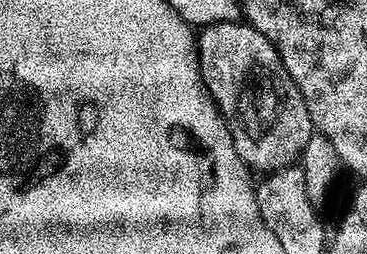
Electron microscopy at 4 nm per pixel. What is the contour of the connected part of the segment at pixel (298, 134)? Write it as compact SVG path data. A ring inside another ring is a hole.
M243 20L206 25L198 33L200 74L224 116L238 155L253 171L295 165L314 136L302 91L290 79L274 43Z

